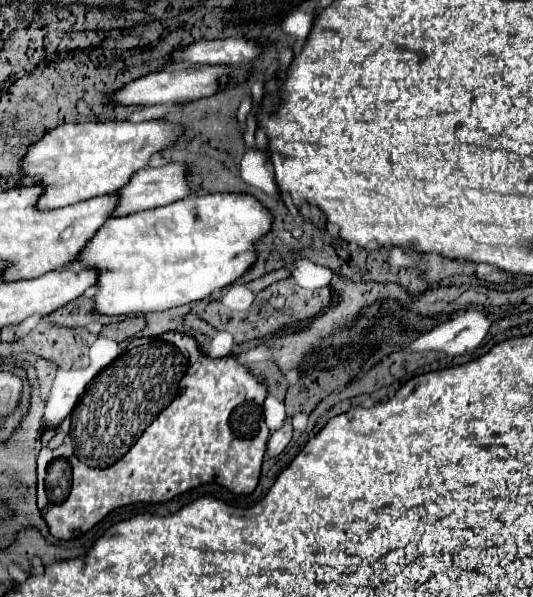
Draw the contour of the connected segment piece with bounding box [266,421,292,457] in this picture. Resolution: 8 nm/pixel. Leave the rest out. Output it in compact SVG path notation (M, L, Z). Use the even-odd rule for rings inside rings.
M286 421L284 427L280 431L276 431L276 433L272 433L272 437L270 437L268 451L266 451L268 457L280 455L286 449L286 445L290 443L290 439L292 439L292 425L290 425L290 421Z

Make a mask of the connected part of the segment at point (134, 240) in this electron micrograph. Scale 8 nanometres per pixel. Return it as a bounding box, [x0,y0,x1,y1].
[76,193,274,315]

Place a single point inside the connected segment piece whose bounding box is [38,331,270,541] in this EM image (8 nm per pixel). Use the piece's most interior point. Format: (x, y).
(201, 419)

